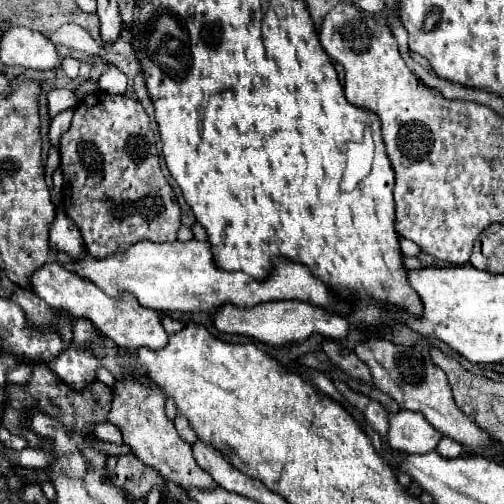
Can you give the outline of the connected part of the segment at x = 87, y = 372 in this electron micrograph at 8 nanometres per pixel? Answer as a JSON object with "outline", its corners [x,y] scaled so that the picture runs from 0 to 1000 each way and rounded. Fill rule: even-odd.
{"outline":[[[155,685],[131,692],[99,720],[99,732],[139,772],[163,772],[171,760],[187,756],[194,728],[198,720],[190,716],[190,708],[171,688],[155,688]]]}

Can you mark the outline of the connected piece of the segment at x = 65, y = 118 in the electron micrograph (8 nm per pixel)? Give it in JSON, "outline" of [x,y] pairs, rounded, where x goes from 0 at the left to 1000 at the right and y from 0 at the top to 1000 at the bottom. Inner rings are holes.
{"outline":[[[151,208],[139,212],[139,216],[131,216],[131,220],[123,220],[123,224],[115,224],[115,228],[103,236],[103,244],[99,244],[99,284],[103,284],[107,292],[115,292],[119,268],[123,268],[127,260],[135,260],[139,240],[143,240],[143,228],[147,228],[147,216],[151,216]]]}

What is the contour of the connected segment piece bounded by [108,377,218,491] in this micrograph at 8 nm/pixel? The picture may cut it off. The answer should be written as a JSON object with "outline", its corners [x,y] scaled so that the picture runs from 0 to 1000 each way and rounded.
{"outline":[[[266,748],[266,752],[246,752],[230,760],[226,772],[226,796],[222,812],[214,819],[214,839],[230,843],[242,863],[246,879],[262,887],[262,899],[294,927],[310,931],[321,950],[345,958],[349,966],[377,974],[377,970],[433,970],[425,950],[401,935],[385,907],[381,907],[381,887],[357,871],[357,863],[345,851],[345,839],[325,823],[325,784],[310,776],[310,768],[298,768],[286,752]]]}

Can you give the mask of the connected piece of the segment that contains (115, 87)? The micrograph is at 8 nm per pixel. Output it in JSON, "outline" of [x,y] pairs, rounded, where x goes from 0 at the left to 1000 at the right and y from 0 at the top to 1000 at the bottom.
{"outline":[[[218,129],[218,133],[202,145],[194,169],[198,169],[202,181],[210,181],[210,185],[218,185],[218,188],[246,188],[246,181],[250,181],[250,149],[246,149],[234,133]]]}

